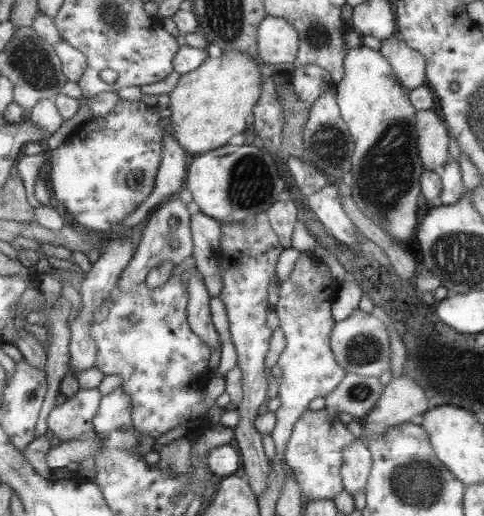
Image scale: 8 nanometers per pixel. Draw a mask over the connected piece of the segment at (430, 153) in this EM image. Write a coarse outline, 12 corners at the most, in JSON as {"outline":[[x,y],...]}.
{"outline":[[437,108],[417,111],[421,162],[440,171],[449,132]]}

